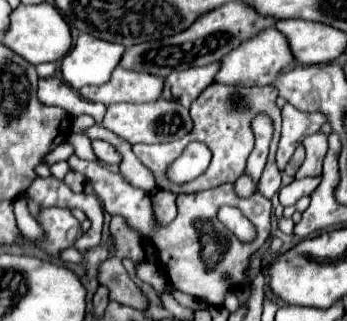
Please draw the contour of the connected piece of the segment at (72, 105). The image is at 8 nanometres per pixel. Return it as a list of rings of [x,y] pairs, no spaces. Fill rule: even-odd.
[[[49,76],[49,78],[39,78],[37,86],[37,96],[43,104],[47,106],[59,106],[67,110],[71,116],[79,114],[89,114],[95,118],[95,122],[101,122],[107,106],[105,104],[95,104],[89,100],[83,100],[71,86],[67,86],[61,78]]]

